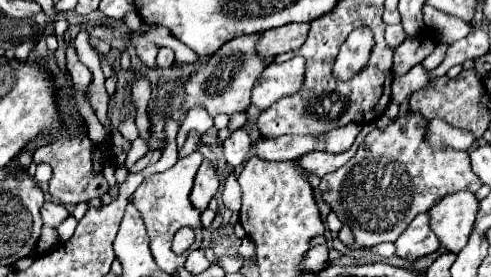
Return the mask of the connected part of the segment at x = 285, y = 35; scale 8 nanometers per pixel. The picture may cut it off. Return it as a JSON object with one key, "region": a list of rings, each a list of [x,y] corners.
{"region":[[[292,23],[292,25],[276,27],[264,33],[256,45],[258,53],[264,57],[276,57],[280,53],[294,53],[296,49],[300,49],[300,45],[304,45],[308,37],[308,25],[310,23]]]}

